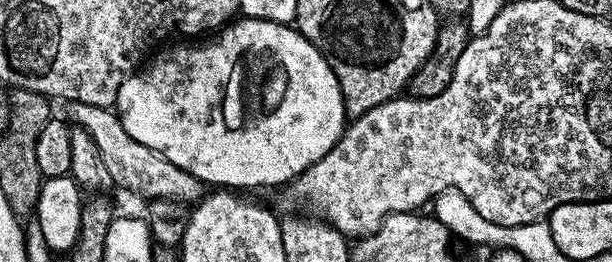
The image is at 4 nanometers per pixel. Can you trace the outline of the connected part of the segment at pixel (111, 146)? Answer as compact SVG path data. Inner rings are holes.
M92 105L70 106L70 120L78 128L83 129L97 143L97 151L101 151L101 159L105 159L105 167L109 170L112 182L144 199L159 198L161 200L198 203L205 196L204 182L198 181L189 171L177 167L177 163L169 163L165 155L153 151L153 147L145 147L145 143L137 143L129 131L121 123L118 112L114 108L102 109Z

